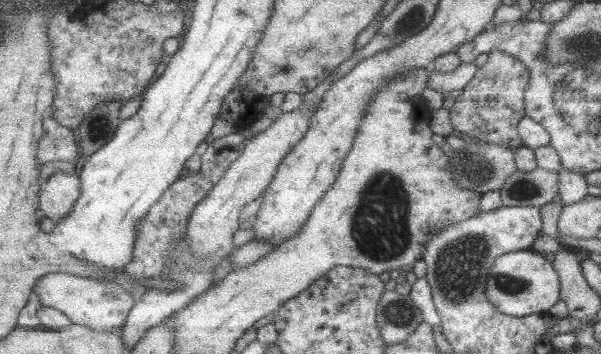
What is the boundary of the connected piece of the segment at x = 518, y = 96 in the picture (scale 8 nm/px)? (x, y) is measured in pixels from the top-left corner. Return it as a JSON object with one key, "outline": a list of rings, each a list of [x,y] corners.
{"outline":[[[499,49],[489,51],[487,62],[477,70],[450,109],[452,126],[489,144],[521,148],[524,144],[517,131],[517,123],[525,116],[524,93],[528,83],[529,68],[519,59]]]}

